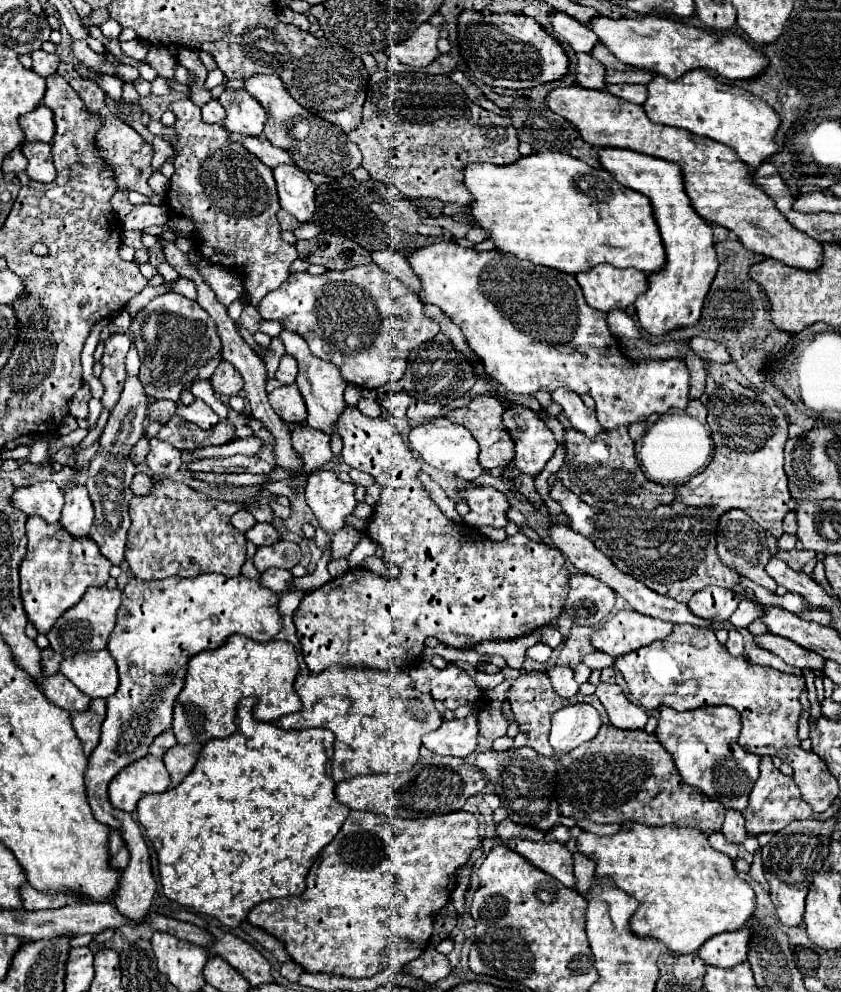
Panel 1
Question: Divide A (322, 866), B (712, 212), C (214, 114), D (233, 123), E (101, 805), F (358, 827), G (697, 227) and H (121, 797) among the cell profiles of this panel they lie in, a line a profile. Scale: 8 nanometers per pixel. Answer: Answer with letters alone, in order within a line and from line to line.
A F
B
C
D
E
G
H

